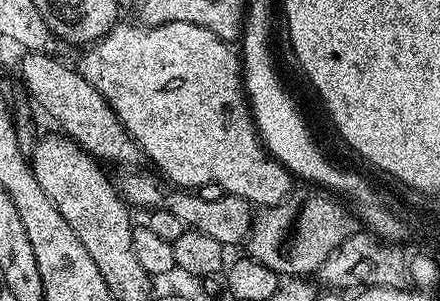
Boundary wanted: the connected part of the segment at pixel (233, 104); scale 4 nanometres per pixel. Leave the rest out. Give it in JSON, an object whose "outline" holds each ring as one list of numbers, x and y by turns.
{"outline":[[172,21,171,23,148,27,140,23,134,23,134,25,118,23,113,26,109,34,101,37,98,41,94,41,82,53,85,54,82,55,81,62,76,62,75,68,81,72,83,79,87,79,87,83,91,83,91,87,95,87,95,91,99,91,99,95,103,95,103,99,115,111,115,115,123,123,126,131,133,136,135,143,141,148,147,161,154,165,152,168,166,182,169,180,168,184,170,186,180,187,186,191,197,191,201,185,218,184,228,196,242,197,244,201,248,201,250,206,253,207,274,205,293,192,295,188,293,174,266,149,265,143,261,140,261,135,257,131,257,122,253,119,253,111,243,84,243,61,238,50,221,37,218,37,217,34,211,32,207,27,187,23,186,21]]}

